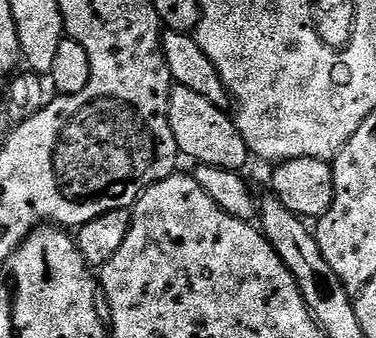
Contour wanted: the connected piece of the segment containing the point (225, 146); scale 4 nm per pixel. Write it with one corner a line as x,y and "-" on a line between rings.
174,85
169,97
169,123
171,132
175,132
178,151
184,157
186,154
187,157
194,158
194,163
241,172
251,162
249,149
236,121
226,111
211,104
211,100
191,92
191,88

